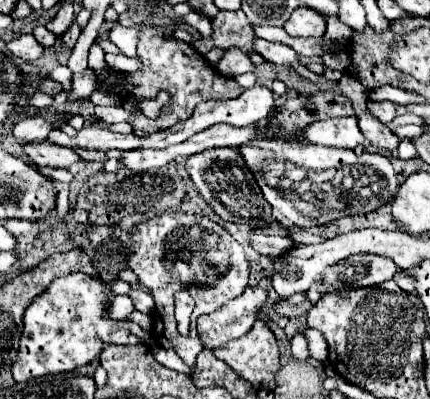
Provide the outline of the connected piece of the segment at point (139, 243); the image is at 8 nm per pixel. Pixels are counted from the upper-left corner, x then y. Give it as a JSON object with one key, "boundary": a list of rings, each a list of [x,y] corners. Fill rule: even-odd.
{"boundary":[[[165,212],[161,216],[155,216],[139,226],[133,228],[131,240],[127,244],[129,248],[129,266],[139,276],[141,284],[145,284],[151,290],[151,296],[155,298],[155,322],[153,322],[153,336],[159,338],[159,344],[163,348],[175,350],[189,368],[193,368],[197,354],[205,348],[201,344],[195,324],[195,316],[191,318],[191,334],[189,338],[183,338],[177,332],[177,322],[173,316],[173,302],[175,294],[179,290],[189,290],[189,294],[197,300],[197,312],[207,314],[221,308],[227,300],[241,296],[241,292],[247,288],[249,280],[249,262],[245,258],[243,246],[217,222],[209,220],[207,216],[187,216],[179,212]],[[183,256],[207,256],[201,264],[187,262]]]}

